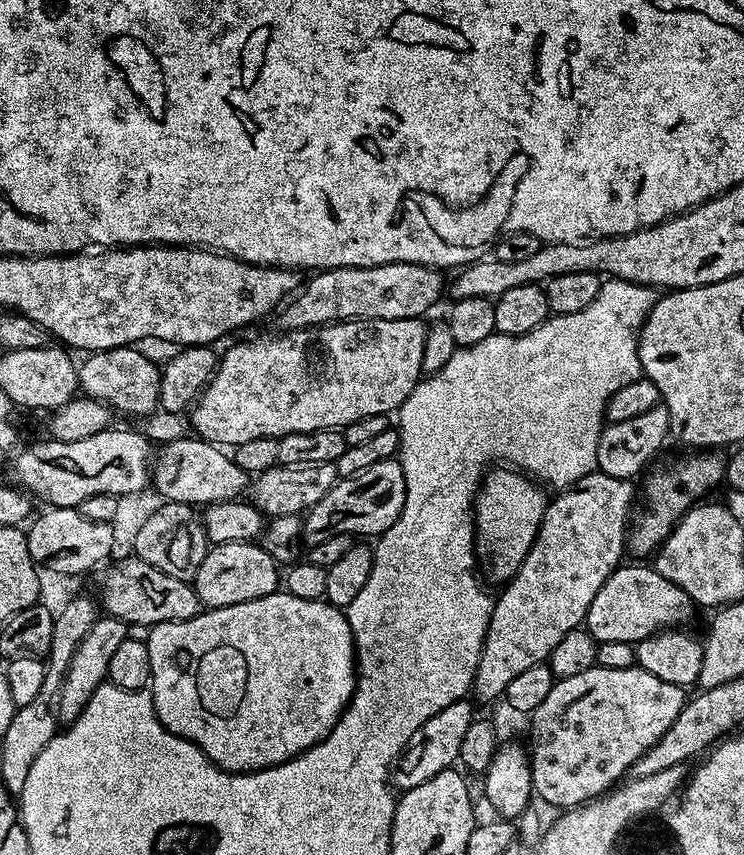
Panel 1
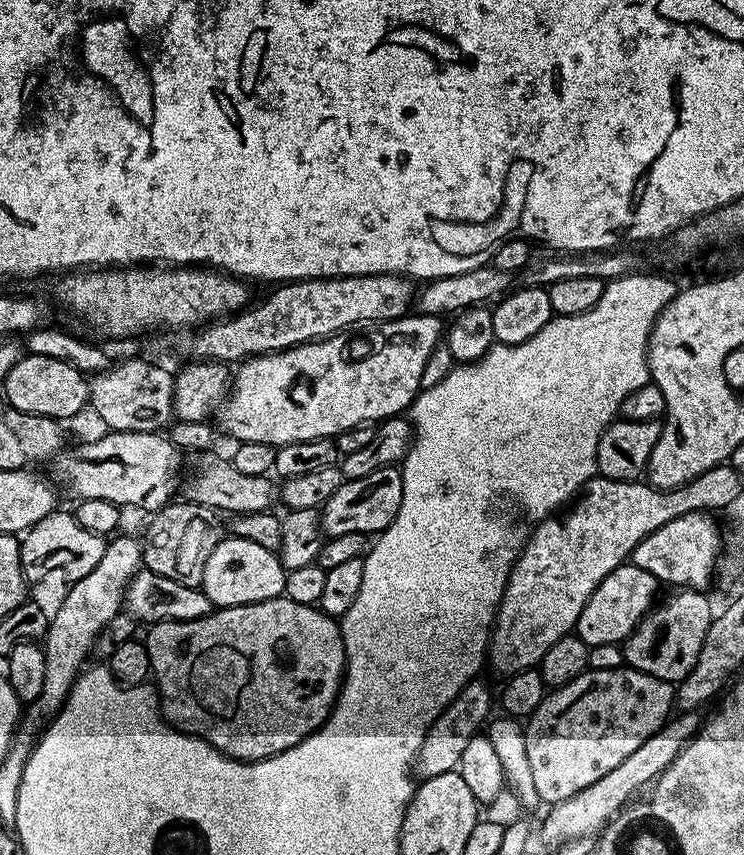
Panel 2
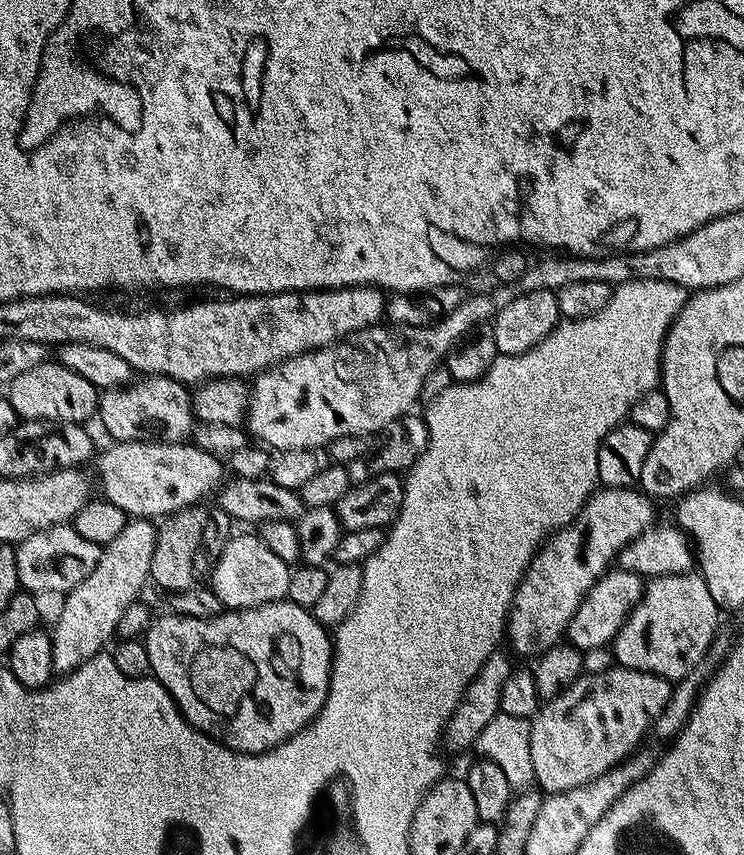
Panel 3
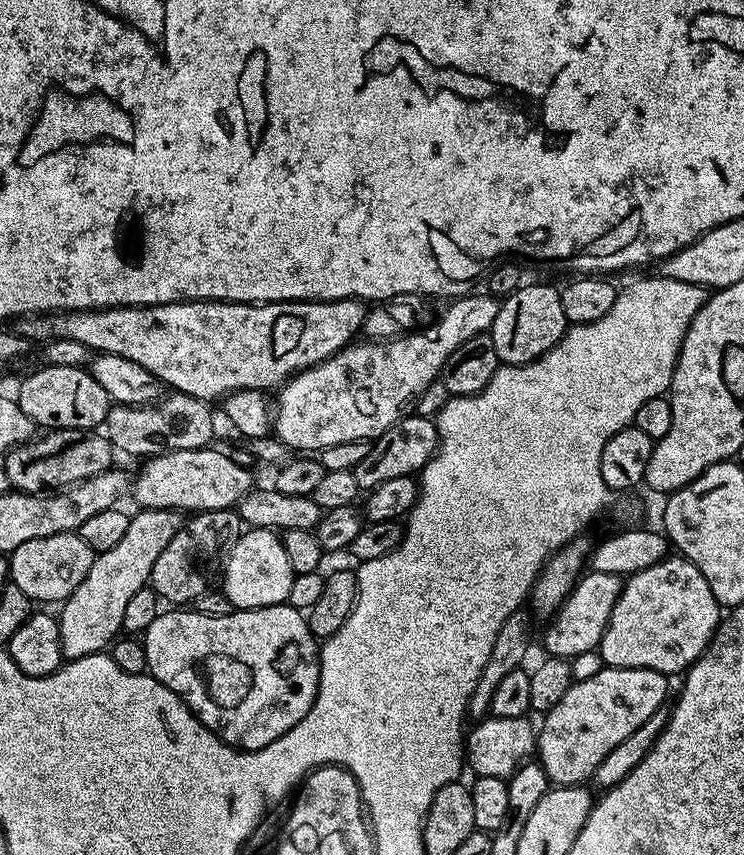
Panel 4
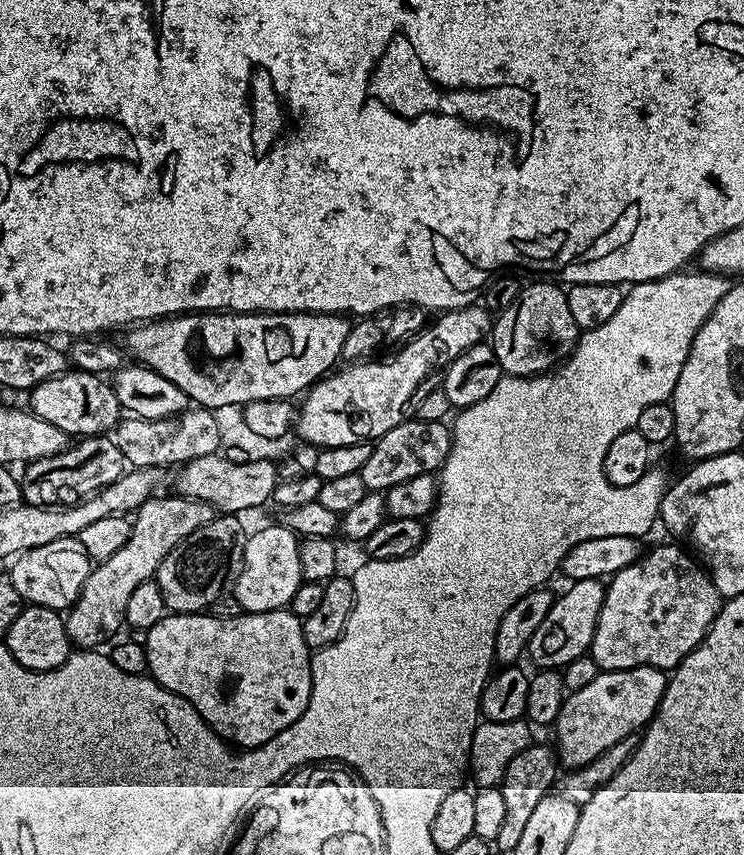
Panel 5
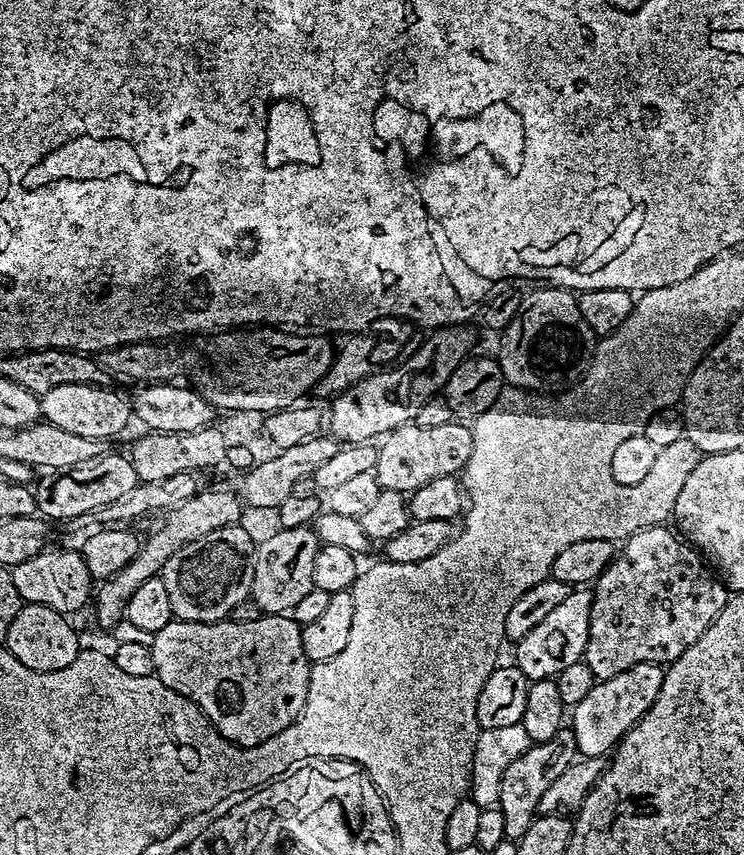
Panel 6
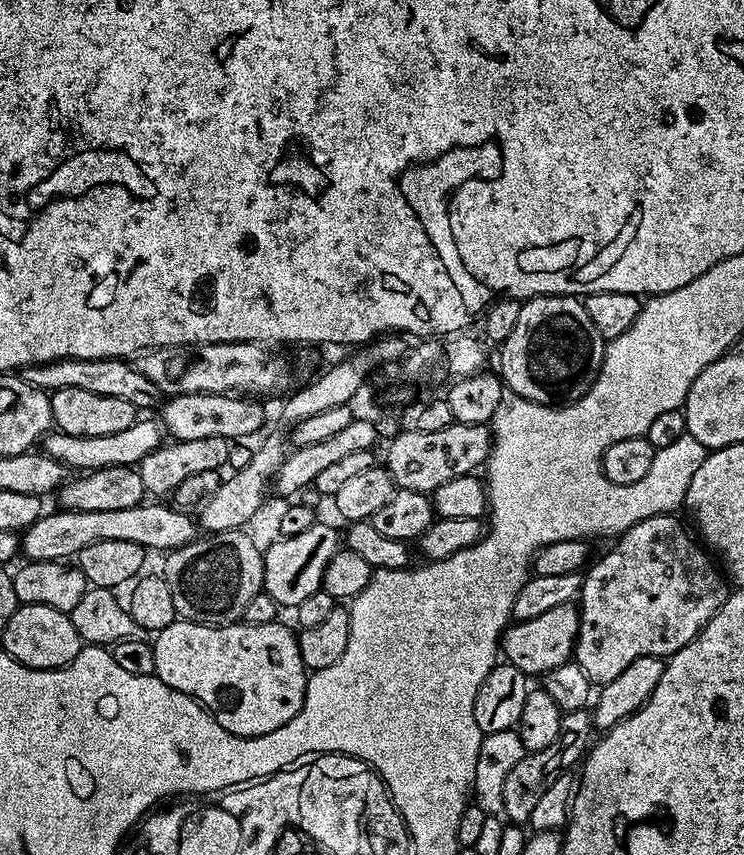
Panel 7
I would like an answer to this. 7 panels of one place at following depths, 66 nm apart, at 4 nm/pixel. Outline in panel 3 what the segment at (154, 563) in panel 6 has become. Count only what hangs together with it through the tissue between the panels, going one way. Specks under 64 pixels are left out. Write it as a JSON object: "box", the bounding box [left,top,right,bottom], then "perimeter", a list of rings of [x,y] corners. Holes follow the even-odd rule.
{"box":[50,518,158,673],"perimeter":[[[148,518],[129,519],[118,538],[103,545],[94,570],[90,570],[90,574],[86,574],[86,578],[82,578],[82,582],[78,582],[78,586],[74,586],[63,597],[64,605],[56,616],[56,625],[50,628],[54,646],[54,673],[72,672],[90,662],[90,658],[101,655],[113,643],[126,606],[141,599],[140,591],[144,583],[147,585],[150,580],[150,558],[154,558],[158,535],[157,525],[152,524],[155,523]]]}

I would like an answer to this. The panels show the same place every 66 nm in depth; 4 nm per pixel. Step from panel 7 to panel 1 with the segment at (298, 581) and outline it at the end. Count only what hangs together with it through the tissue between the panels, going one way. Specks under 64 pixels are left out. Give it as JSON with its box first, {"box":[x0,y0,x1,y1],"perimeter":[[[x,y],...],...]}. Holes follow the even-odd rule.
{"box":[194,542,282,609],"perimeter":[[[234,542],[209,547],[206,558],[202,558],[202,566],[198,566],[194,581],[196,596],[205,609],[250,602],[254,598],[262,598],[277,591],[281,584],[282,572],[276,559],[256,542]]]}

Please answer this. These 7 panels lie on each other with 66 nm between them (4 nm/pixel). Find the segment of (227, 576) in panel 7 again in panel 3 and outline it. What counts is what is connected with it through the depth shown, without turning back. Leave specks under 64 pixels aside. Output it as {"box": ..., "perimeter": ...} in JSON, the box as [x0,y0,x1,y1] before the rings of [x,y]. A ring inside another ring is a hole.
{"box":[150,502,234,594],"perimeter":[[[201,502],[193,508],[184,508],[165,524],[168,525],[165,528],[161,527],[156,537],[154,558],[150,558],[150,580],[153,585],[156,583],[158,587],[165,588],[168,594],[185,592],[209,579],[216,557],[222,554],[233,535],[234,521],[226,514],[226,510],[222,510],[215,503]]]}

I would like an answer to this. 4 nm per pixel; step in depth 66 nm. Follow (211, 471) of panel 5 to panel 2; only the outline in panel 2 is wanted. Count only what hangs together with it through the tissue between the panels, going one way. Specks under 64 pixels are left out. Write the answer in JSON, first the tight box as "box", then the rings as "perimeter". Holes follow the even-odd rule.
{"box":[50,432,180,514],"perimeter":[[[160,432],[103,433],[89,444],[77,448],[65,447],[50,461],[51,479],[57,485],[65,484],[80,500],[106,498],[121,506],[145,504],[149,513],[155,514],[177,495],[176,471],[180,468],[180,456],[175,444]]]}

